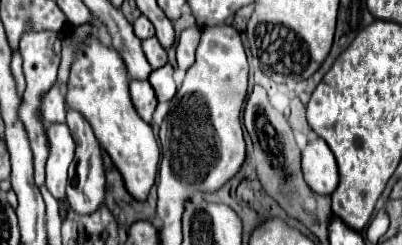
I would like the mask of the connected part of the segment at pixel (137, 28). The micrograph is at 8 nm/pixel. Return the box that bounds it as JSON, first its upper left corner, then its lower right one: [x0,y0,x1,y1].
[133,17,155,39]

